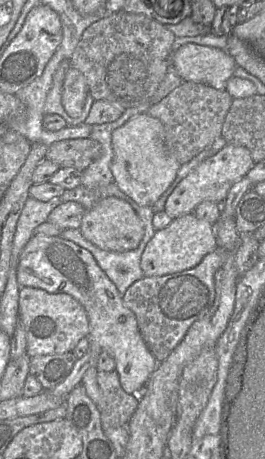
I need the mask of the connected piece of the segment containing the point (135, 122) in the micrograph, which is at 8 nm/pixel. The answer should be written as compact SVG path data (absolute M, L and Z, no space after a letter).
M147 113L130 118L124 125L112 132L112 149L114 155L110 169L116 185L138 205L152 207L172 184L180 167L177 160L166 149L164 127L161 121Z

